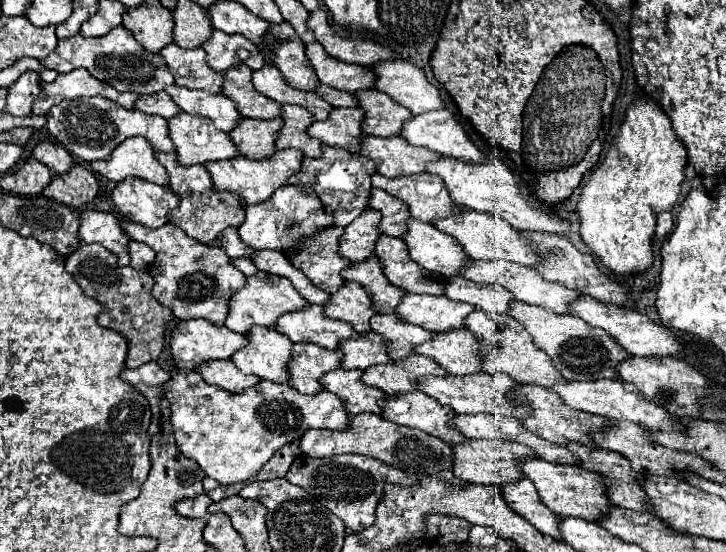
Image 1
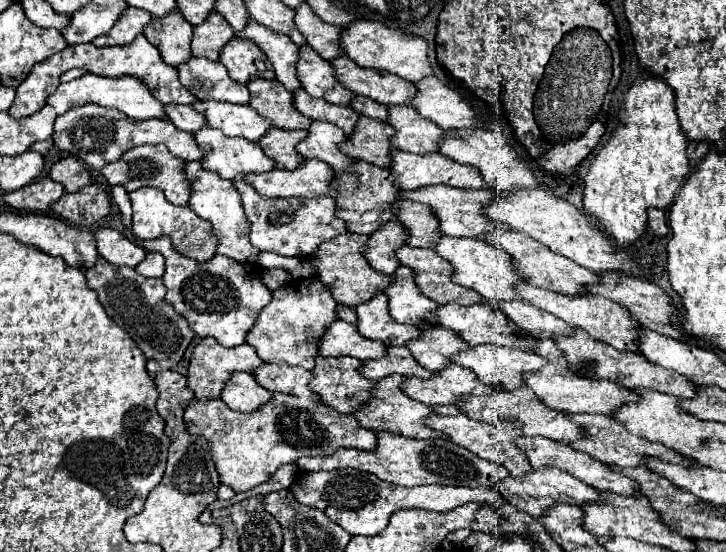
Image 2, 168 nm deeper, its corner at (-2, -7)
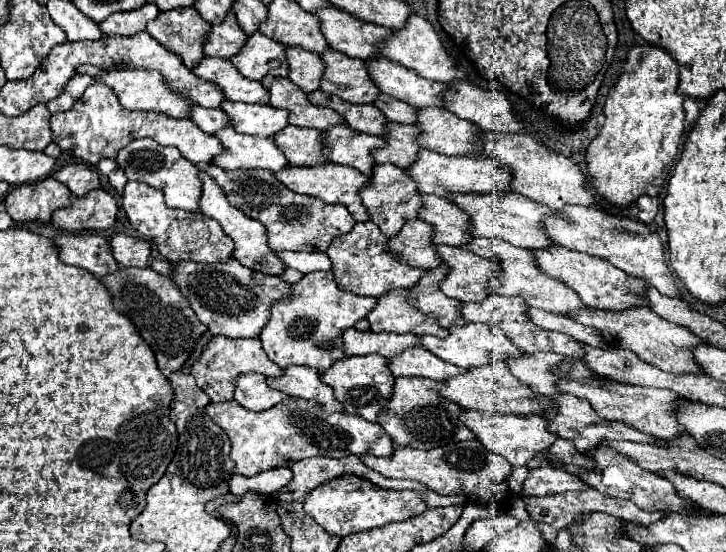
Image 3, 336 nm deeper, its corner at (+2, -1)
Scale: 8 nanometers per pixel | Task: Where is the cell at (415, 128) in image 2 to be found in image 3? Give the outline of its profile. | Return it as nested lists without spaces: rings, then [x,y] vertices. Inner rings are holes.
[[[418,108],[418,146],[448,156],[478,156],[478,128],[444,108]]]

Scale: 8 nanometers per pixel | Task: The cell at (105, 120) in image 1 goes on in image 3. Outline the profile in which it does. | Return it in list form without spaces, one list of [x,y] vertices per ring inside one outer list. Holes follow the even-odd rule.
[[[94,84],[88,88],[88,92],[72,106],[68,112],[52,114],[50,118],[52,128],[52,140],[62,148],[62,152],[68,152],[92,166],[104,158],[116,158],[118,150],[128,146],[130,142],[150,136],[162,146],[174,146],[182,152],[184,158],[188,158],[194,164],[206,164],[216,154],[220,154],[224,148],[216,136],[210,136],[202,132],[192,120],[184,118],[168,118],[166,114],[158,112],[128,112],[120,106],[116,94],[104,86]]]

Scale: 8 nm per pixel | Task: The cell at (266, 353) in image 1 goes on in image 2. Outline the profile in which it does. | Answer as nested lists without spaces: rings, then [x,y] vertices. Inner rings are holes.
[[[264,364],[260,372],[254,372],[254,378],[260,386],[270,392],[282,392],[300,396],[304,404],[324,404],[316,394],[310,392],[308,382],[312,380],[312,372],[288,364]]]

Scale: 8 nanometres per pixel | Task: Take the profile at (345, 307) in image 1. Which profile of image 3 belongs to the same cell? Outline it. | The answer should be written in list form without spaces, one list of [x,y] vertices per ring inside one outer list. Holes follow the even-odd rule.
[[[390,290],[382,294],[368,314],[372,332],[396,332],[396,334],[432,334],[438,338],[448,336],[446,328],[440,328],[432,318],[424,316],[406,300],[408,290]]]

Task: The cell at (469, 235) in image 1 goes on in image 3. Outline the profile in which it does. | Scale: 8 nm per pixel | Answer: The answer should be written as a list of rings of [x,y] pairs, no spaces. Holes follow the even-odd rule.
[[[548,246],[544,250],[530,250],[530,252],[534,254],[536,264],[540,266],[540,270],[544,274],[548,274],[550,278],[556,278],[556,280],[564,282],[590,308],[624,310],[624,308],[630,308],[630,306],[646,306],[646,302],[638,294],[644,292],[644,288],[648,284],[644,280],[638,280],[638,278],[628,276],[626,272],[618,270],[616,266],[612,266],[606,260],[588,256],[588,254],[582,254],[582,252],[568,250],[564,246]]]

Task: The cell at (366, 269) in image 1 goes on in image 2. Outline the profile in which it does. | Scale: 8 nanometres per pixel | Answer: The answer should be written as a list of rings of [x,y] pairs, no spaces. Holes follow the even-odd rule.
[[[400,266],[396,270],[396,284],[392,284],[392,288],[388,288],[388,292],[384,292],[390,300],[390,314],[396,322],[404,322],[404,324],[416,324],[422,326],[422,330],[428,328],[436,328],[438,326],[438,318],[434,314],[434,310],[438,308],[438,304],[430,298],[426,298],[414,282],[414,270]]]

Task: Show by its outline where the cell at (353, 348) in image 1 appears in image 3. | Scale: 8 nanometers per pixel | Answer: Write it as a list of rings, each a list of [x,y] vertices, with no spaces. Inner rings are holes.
[[[410,346],[408,350],[392,358],[388,362],[388,368],[396,378],[398,376],[422,376],[422,378],[432,378],[432,380],[446,380],[450,376],[464,372],[462,368],[432,356],[428,350],[420,346]]]

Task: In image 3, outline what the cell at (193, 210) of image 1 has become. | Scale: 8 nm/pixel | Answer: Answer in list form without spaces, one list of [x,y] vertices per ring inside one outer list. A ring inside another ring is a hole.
[[[200,168],[200,170],[198,170],[198,178],[202,180],[202,196],[200,196],[200,202],[198,202],[200,212],[206,214],[206,216],[210,216],[210,218],[214,218],[214,220],[218,220],[218,222],[222,224],[224,234],[226,234],[228,238],[232,238],[232,242],[234,242],[234,252],[232,252],[232,256],[234,256],[240,264],[244,264],[244,266],[248,266],[248,268],[252,268],[252,270],[258,270],[258,272],[264,272],[264,274],[274,274],[274,276],[280,274],[286,266],[284,266],[284,264],[272,254],[272,250],[268,248],[264,226],[262,226],[260,222],[248,218],[244,212],[236,210],[236,208],[228,202],[228,198],[224,198],[220,186],[216,186],[214,178],[212,178],[206,170]]]

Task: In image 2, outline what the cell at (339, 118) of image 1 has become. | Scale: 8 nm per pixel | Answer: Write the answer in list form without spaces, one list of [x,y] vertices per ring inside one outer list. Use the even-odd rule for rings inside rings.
[[[360,116],[356,130],[348,136],[348,142],[344,142],[342,152],[356,160],[388,168],[392,164],[392,134],[394,128],[390,124]]]

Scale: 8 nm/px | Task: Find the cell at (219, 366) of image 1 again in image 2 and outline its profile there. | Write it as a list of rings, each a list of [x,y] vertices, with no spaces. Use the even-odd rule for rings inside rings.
[[[236,372],[222,392],[222,400],[228,404],[228,408],[238,412],[254,412],[256,408],[268,404],[272,396],[272,392],[262,388],[254,376],[246,372]]]

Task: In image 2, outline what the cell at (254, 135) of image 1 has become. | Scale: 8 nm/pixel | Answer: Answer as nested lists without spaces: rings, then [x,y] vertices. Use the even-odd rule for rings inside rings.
[[[274,128],[264,136],[260,148],[266,152],[266,156],[272,156],[280,168],[286,170],[296,170],[302,162],[304,156],[296,152],[296,144],[308,136],[306,130],[278,130]]]

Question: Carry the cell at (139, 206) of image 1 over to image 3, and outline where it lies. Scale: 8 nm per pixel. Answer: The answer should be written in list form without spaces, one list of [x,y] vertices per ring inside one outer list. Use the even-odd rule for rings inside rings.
[[[128,182],[126,190],[122,194],[122,208],[132,224],[132,228],[146,240],[154,242],[158,252],[168,262],[182,262],[182,260],[194,260],[194,262],[224,262],[232,256],[232,240],[224,236],[222,226],[198,212],[184,212],[168,208],[164,202],[164,196],[160,190],[142,184],[142,182]]]

